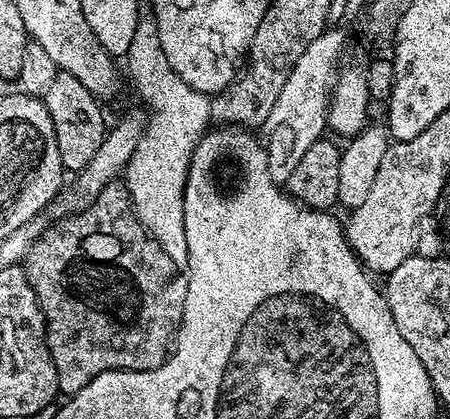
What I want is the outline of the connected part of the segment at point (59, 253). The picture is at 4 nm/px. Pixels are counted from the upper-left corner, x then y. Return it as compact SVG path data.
M111 182L84 210L53 224L46 226L31 245L23 266L45 318L45 340L57 370L58 392L65 397L74 395L99 373L150 371L163 365L181 326L187 278L145 231L133 211L128 191L120 182Z

